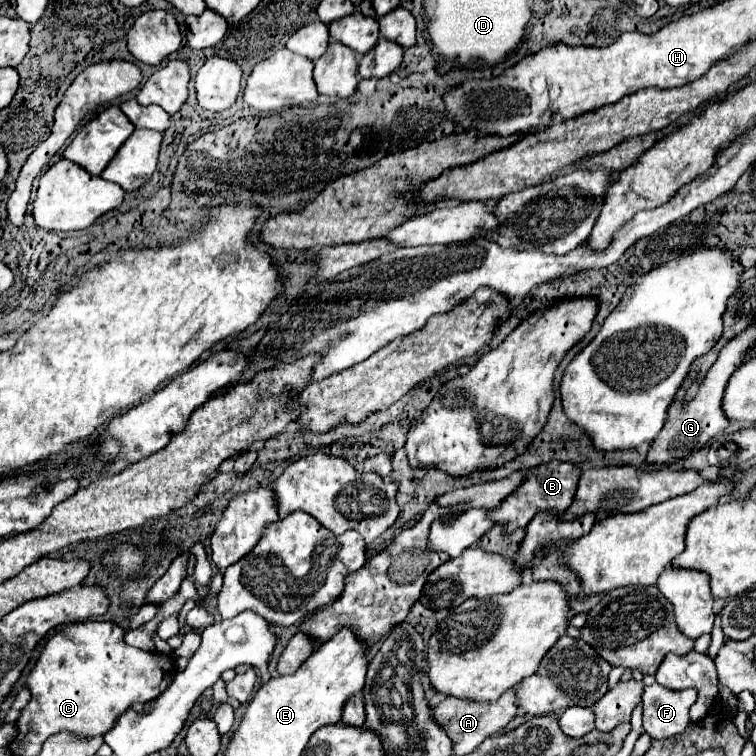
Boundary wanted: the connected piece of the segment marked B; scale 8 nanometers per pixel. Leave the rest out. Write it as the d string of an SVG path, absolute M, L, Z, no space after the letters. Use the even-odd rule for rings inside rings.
M553 460L547 464L541 464L533 470L529 470L529 478L519 486L519 490L515 490L509 498L505 498L505 502L501 502L501 506L497 510L491 510L491 518L495 522L505 522L507 532L515 532L517 528L525 528L533 520L533 516L539 514L541 510L551 508L553 512L561 514L573 502L579 476L581 476L579 466L573 466L569 462Z

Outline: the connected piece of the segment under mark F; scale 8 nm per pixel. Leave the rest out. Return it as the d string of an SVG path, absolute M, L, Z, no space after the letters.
M659 684L647 686L643 692L643 730L651 738L671 738L683 734L689 726L689 708L695 704L695 690L673 692Z

